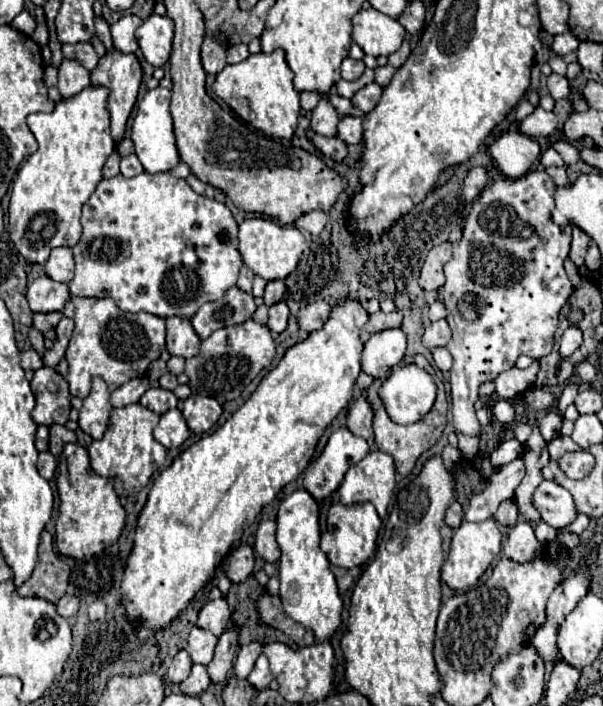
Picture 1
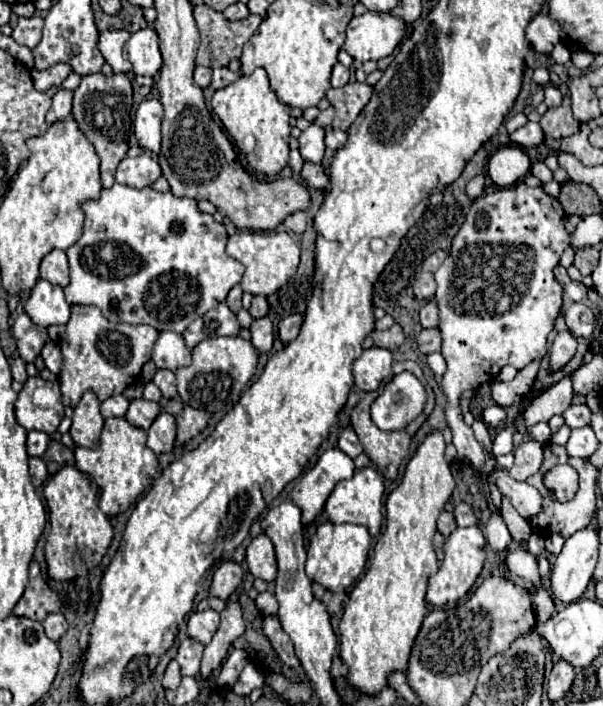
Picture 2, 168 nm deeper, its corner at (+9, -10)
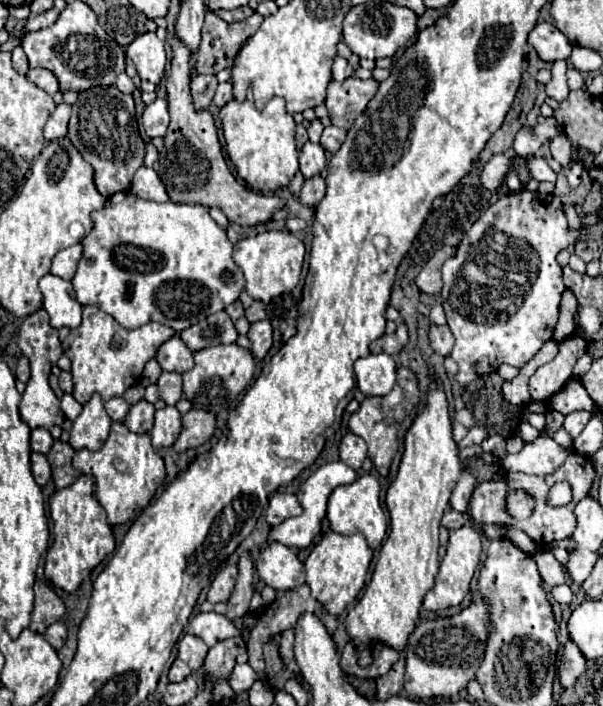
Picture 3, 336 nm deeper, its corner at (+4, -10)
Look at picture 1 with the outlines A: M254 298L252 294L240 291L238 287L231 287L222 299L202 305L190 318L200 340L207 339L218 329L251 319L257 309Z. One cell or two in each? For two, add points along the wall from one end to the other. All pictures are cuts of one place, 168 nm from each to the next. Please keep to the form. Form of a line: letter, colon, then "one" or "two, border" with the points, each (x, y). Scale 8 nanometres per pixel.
A: one

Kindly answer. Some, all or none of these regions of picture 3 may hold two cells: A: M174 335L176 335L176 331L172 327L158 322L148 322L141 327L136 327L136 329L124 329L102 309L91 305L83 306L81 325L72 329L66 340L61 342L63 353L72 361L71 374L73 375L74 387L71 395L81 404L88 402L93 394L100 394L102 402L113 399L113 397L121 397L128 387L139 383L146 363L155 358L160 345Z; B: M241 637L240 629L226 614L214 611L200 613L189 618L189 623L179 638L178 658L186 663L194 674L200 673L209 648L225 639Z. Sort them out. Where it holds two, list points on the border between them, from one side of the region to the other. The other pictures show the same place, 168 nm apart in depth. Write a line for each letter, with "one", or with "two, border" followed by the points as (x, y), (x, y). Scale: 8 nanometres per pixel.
A: one
B: two, border (184, 633), (194, 634), (208, 648)

